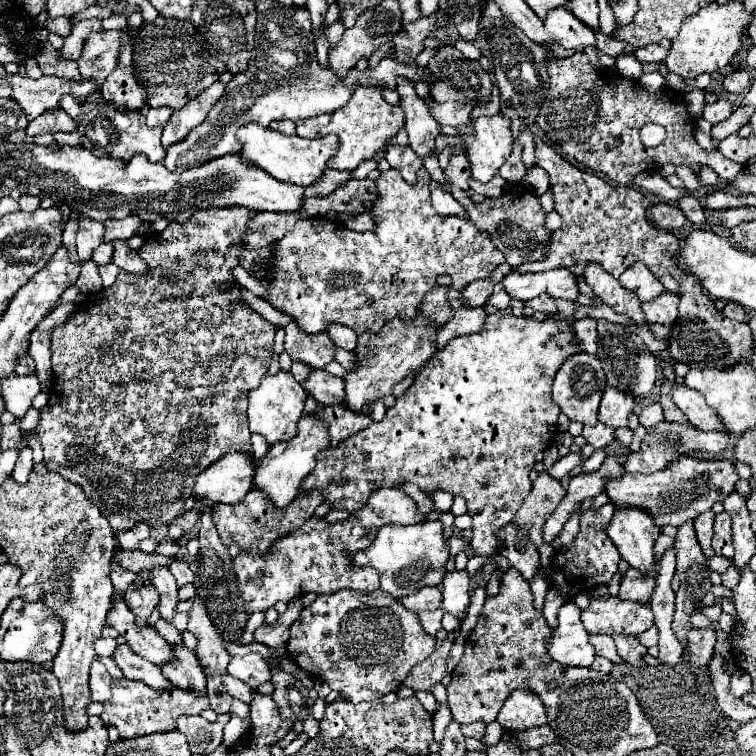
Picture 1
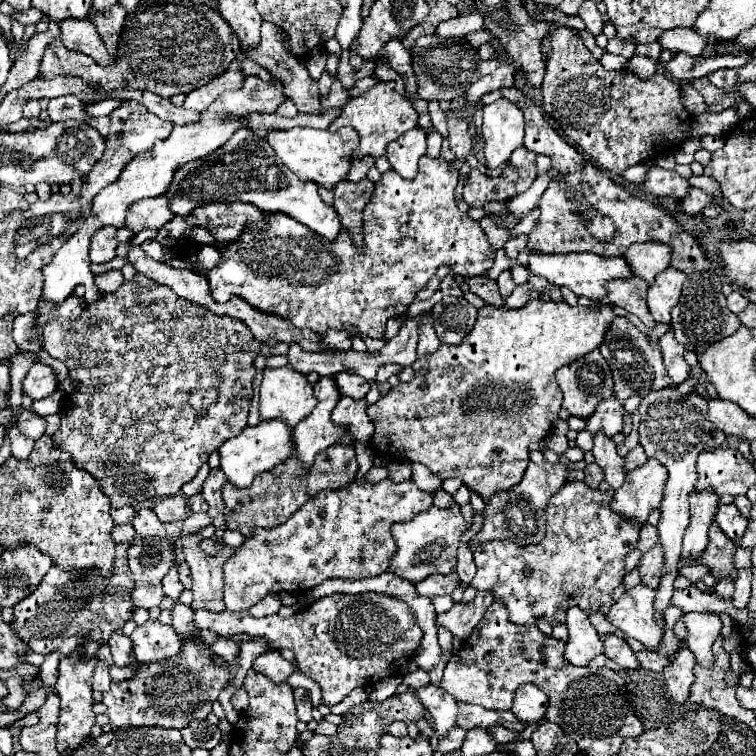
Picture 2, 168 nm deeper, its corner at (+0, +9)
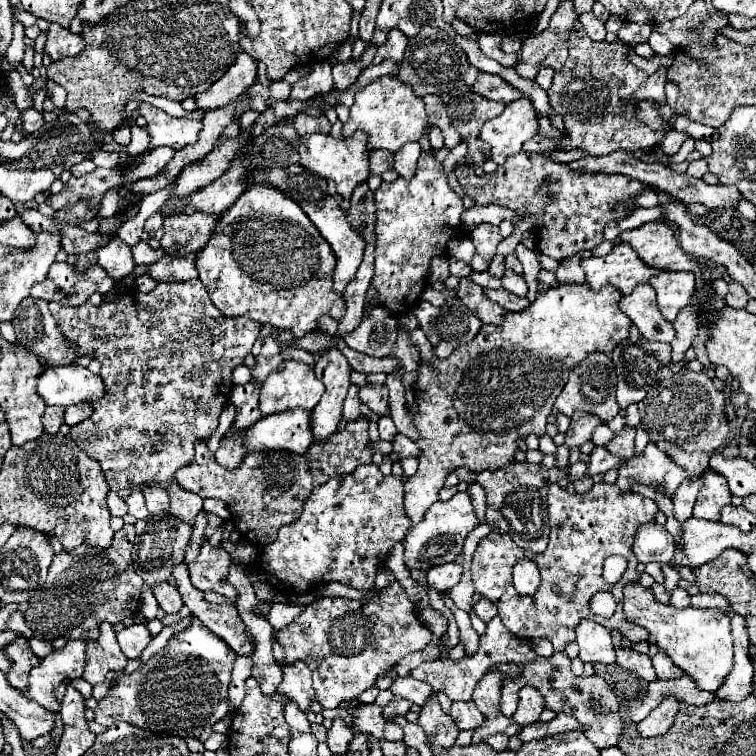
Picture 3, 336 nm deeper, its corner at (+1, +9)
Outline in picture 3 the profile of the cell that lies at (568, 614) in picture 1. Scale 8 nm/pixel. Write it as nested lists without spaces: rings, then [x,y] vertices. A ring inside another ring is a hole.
[[[582,620],[576,626],[576,642],[580,646],[580,660],[592,662],[592,664],[596,662],[614,664],[616,662],[616,650],[614,650],[608,628],[592,620]]]

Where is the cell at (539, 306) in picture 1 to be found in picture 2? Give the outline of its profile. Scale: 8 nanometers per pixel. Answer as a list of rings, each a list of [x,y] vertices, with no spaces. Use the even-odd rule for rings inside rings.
[[[521,284],[521,286],[517,286],[513,292],[511,292],[511,296],[505,300],[505,306],[507,308],[521,308],[525,302],[529,302],[529,300],[535,300],[535,298],[539,298],[541,294],[537,292],[537,290],[533,290],[529,284]]]

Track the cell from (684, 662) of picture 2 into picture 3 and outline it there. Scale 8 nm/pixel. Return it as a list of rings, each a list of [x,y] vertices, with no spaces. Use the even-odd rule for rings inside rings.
[[[666,698],[666,700],[662,700],[662,704],[660,704],[656,710],[652,710],[652,712],[648,714],[648,718],[644,718],[644,720],[636,726],[638,734],[640,734],[642,738],[654,738],[654,736],[666,734],[668,728],[672,726],[672,722],[674,722],[674,716],[676,716],[676,712],[678,712],[678,704],[680,704],[680,702],[678,702],[676,698]]]

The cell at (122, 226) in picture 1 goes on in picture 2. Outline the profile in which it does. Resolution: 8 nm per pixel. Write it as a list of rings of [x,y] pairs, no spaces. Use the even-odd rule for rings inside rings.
[[[157,196],[157,198],[143,198],[135,204],[131,204],[131,208],[127,210],[127,218],[125,218],[125,226],[131,232],[141,232],[143,228],[155,228],[159,230],[165,222],[169,222],[175,214],[171,214],[171,210],[167,208],[167,198]]]

